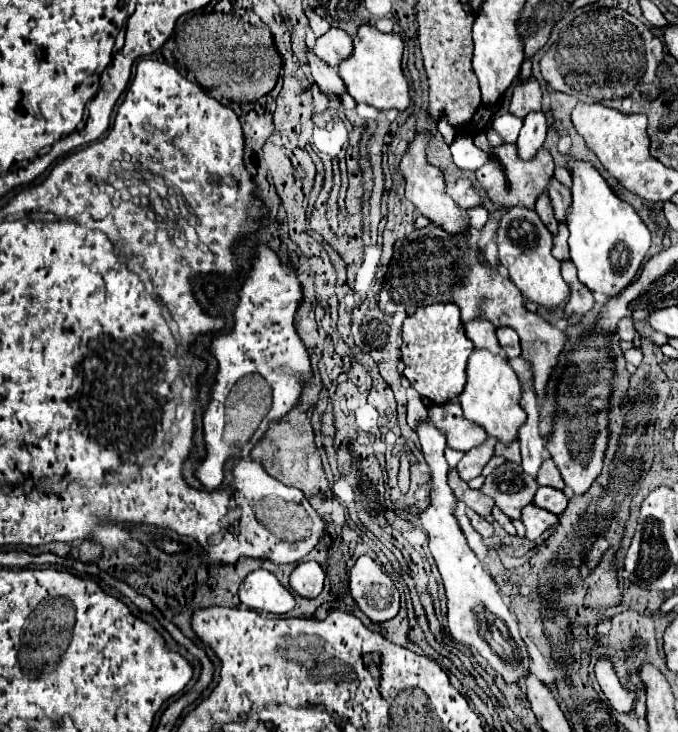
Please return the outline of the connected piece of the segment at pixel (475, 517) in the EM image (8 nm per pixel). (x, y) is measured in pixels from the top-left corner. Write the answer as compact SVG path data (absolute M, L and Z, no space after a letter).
M467 510L467 516L471 518L471 524L473 524L473 528L483 536L483 538L489 538L489 536L493 536L495 534L495 530L493 530L493 526L491 526L491 522L487 522L483 516L479 516L477 512L473 512L473 510Z

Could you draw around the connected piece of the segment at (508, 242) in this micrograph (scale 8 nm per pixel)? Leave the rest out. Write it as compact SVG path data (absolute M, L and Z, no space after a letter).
M525 206L509 208L499 222L497 246L501 264L509 270L509 278L515 282L515 286L527 300L549 310L557 308L561 302L567 300L569 286L561 278L561 262L557 262L551 254L553 236L535 210L529 210Z

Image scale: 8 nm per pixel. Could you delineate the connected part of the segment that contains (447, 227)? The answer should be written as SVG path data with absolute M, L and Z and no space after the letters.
M423 132L423 134L417 134L415 140L411 142L409 150L405 152L403 160L401 160L401 172L405 176L405 198L411 200L415 204L415 208L419 208L419 212L429 218L435 226L443 228L447 234L451 236L457 236L457 234L467 234L469 232L469 220L465 218L463 210L453 202L453 198L449 198L445 194L445 180L443 180L443 172L435 166L431 166L427 162L427 154L425 154L425 146L427 146L427 140L429 140L429 134Z

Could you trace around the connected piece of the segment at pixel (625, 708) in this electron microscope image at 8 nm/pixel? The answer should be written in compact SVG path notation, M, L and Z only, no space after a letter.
M601 658L595 666L595 674L597 680L601 684L601 690L605 692L607 700L611 702L611 706L619 712L629 712L633 708L635 702L635 694L625 690L625 686L619 682L617 672L613 670L613 664L609 658Z

